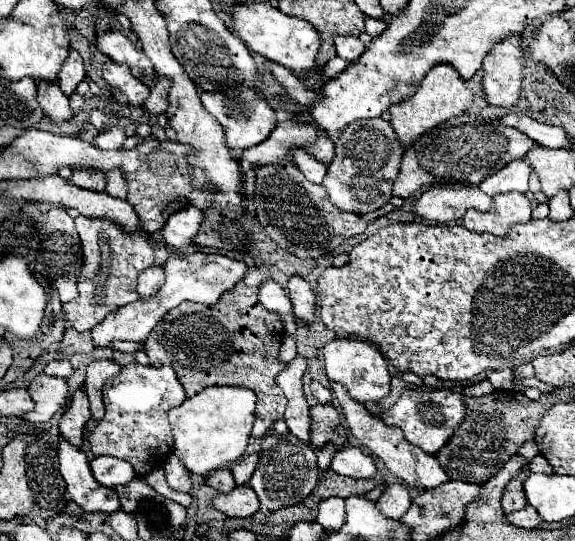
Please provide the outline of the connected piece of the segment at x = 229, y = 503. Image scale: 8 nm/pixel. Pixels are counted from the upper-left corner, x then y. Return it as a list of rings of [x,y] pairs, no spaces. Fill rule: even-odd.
[[[236,486],[228,494],[218,494],[214,498],[214,506],[224,512],[226,516],[234,518],[248,518],[254,516],[260,508],[260,500],[250,486]]]

